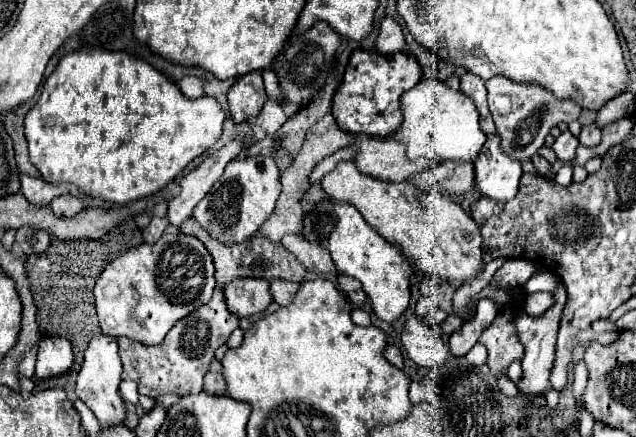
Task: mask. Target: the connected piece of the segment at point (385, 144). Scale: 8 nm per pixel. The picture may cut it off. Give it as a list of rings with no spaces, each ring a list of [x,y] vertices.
[[[357,138],[351,144],[357,150],[353,158],[359,172],[387,182],[403,182],[415,172],[429,170],[435,162],[411,162],[405,156],[405,146],[393,138]]]

